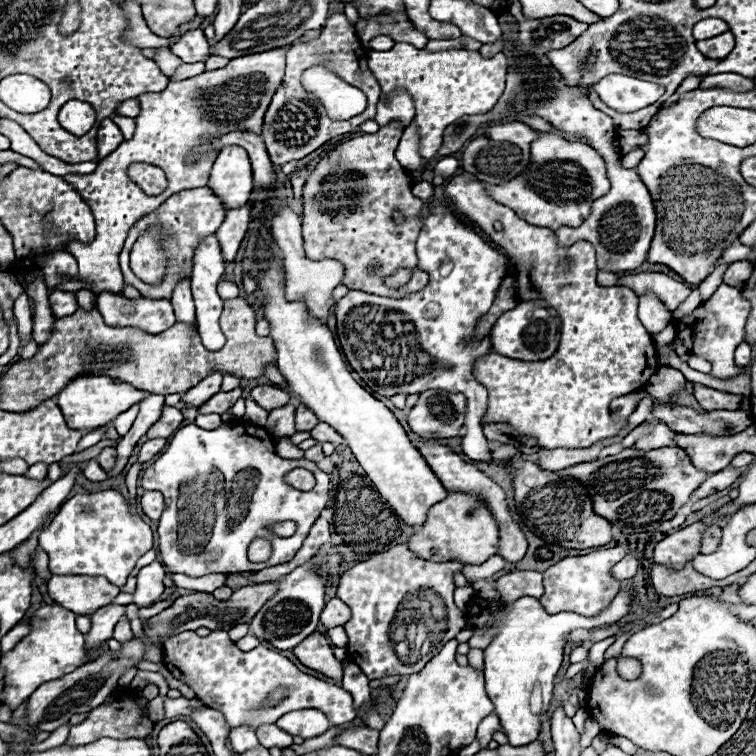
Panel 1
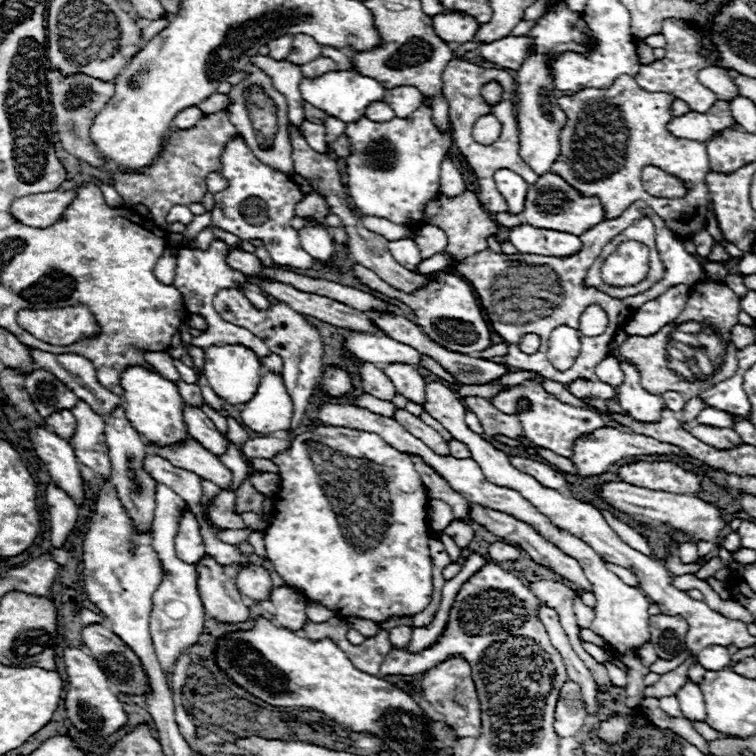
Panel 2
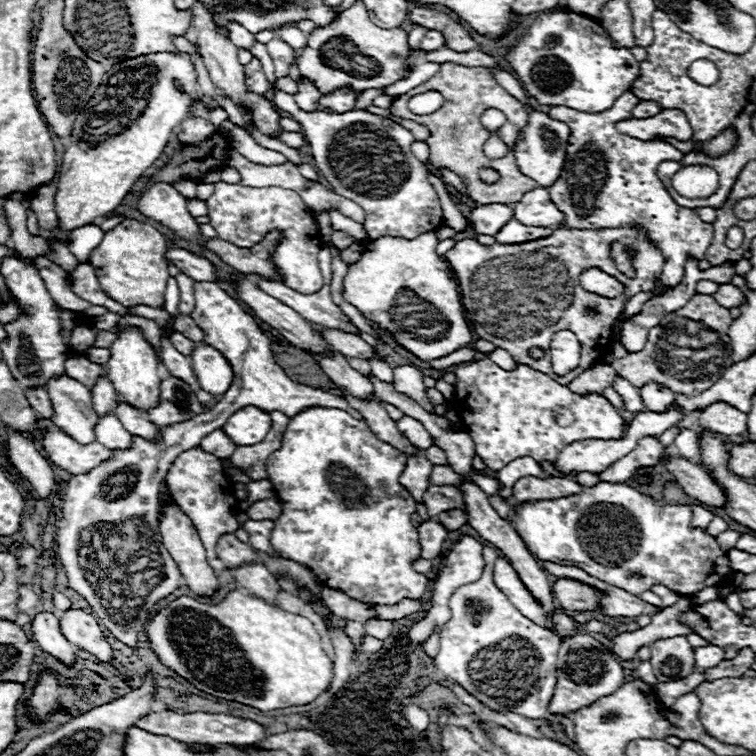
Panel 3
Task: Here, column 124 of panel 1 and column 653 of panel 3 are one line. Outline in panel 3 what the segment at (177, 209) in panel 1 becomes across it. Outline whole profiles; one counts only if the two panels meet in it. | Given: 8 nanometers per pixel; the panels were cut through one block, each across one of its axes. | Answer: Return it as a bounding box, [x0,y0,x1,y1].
[444,226,664,384]

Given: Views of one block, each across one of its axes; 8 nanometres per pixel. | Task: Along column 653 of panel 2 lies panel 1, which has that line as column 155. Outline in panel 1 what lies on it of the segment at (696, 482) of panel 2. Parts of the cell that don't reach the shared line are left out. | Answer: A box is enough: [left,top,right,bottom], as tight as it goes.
[142,422,330,576]

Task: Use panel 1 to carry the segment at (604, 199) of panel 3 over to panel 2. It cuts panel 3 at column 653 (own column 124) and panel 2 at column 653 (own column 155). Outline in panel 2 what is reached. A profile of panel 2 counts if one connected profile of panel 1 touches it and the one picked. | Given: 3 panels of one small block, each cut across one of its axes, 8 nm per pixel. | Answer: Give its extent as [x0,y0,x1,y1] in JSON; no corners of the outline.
[552,76,710,240]

